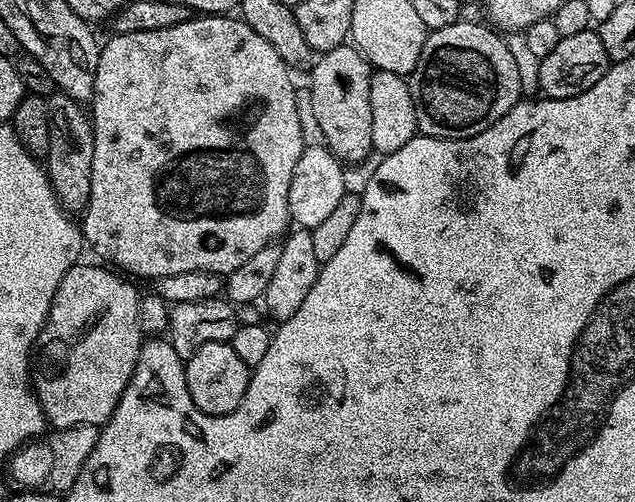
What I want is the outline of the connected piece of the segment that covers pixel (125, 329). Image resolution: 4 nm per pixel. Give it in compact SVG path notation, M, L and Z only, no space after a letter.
M85 262L74 263L63 281L59 281L59 289L55 289L55 297L51 301L49 319L37 339L31 359L31 386L48 426L53 429L75 425L100 428L104 425L111 413L115 413L115 405L119 405L119 397L123 397L123 389L127 389L135 373L135 361L139 361L139 349L143 342L139 292L128 283L130 280L124 274L105 265L92 267Z

